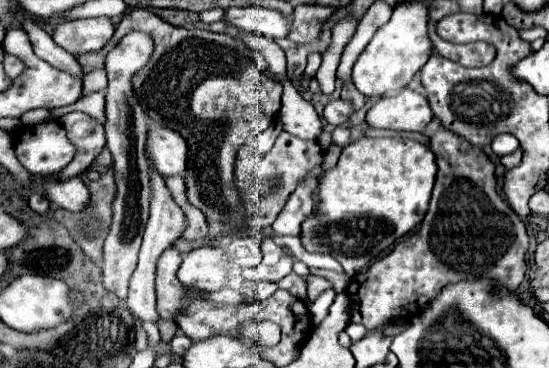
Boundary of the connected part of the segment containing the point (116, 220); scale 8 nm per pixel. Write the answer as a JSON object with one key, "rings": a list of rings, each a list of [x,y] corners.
{"rings":[[[130,32],[120,40],[120,44],[106,58],[106,74],[108,74],[108,94],[106,94],[106,140],[108,150],[114,158],[114,178],[118,186],[118,194],[114,198],[112,210],[112,226],[104,242],[104,268],[102,268],[102,284],[108,292],[118,298],[126,298],[128,282],[138,264],[138,250],[142,244],[144,226],[148,222],[148,204],[150,204],[150,176],[148,176],[148,160],[144,156],[146,132],[148,132],[148,116],[140,108],[134,92],[132,92],[132,76],[148,62],[152,56],[154,42],[144,32]]]}

